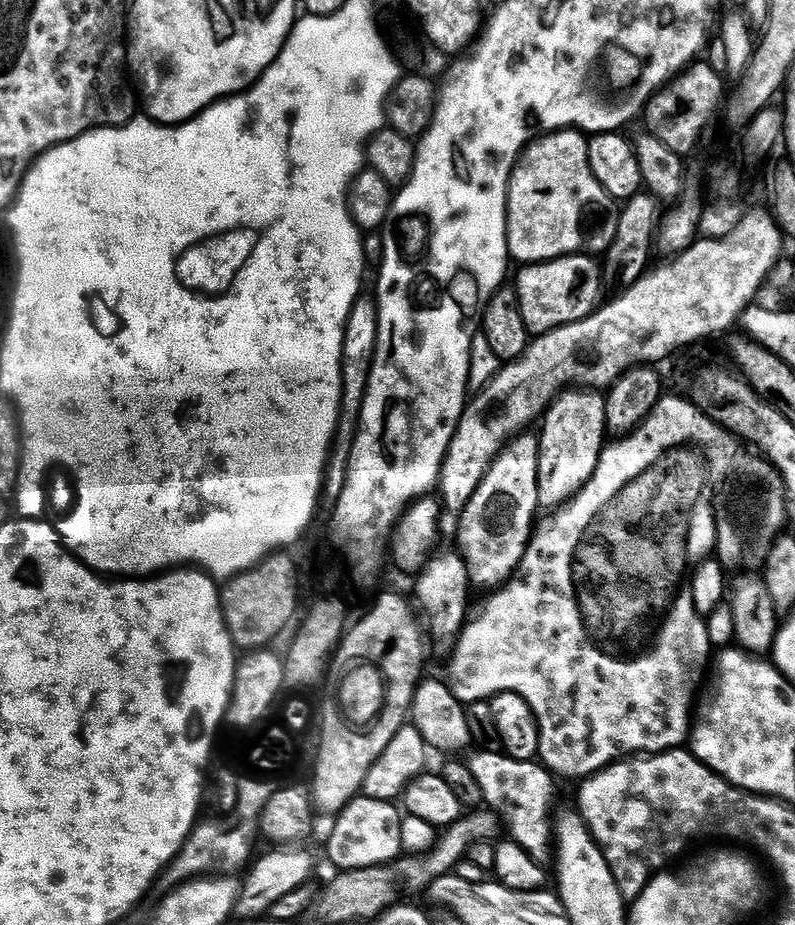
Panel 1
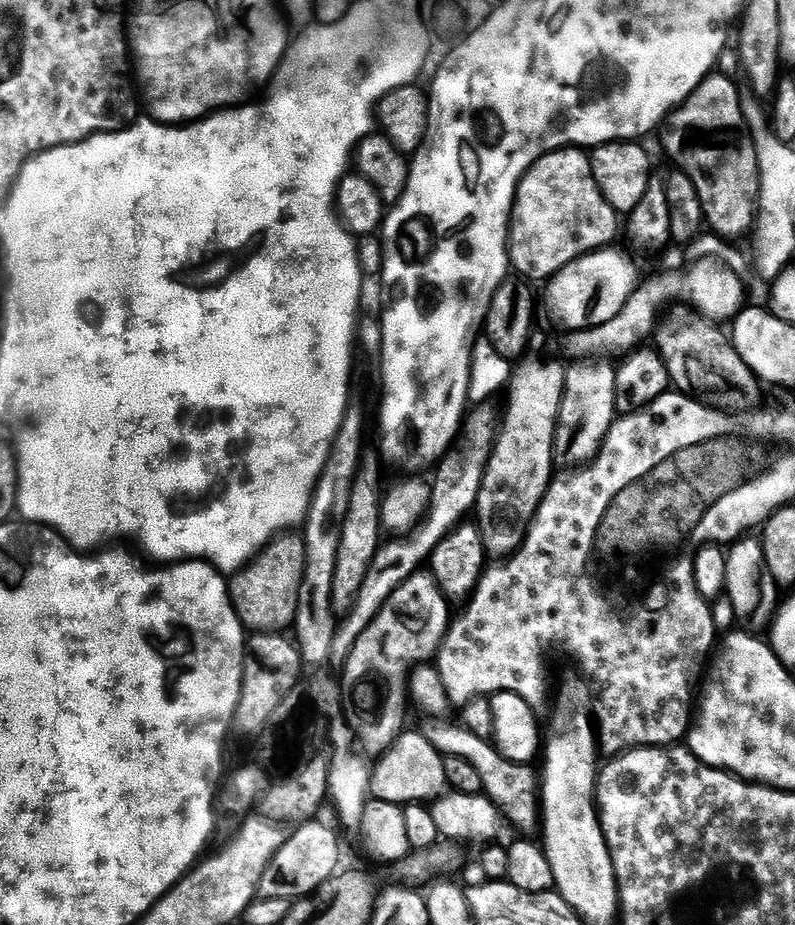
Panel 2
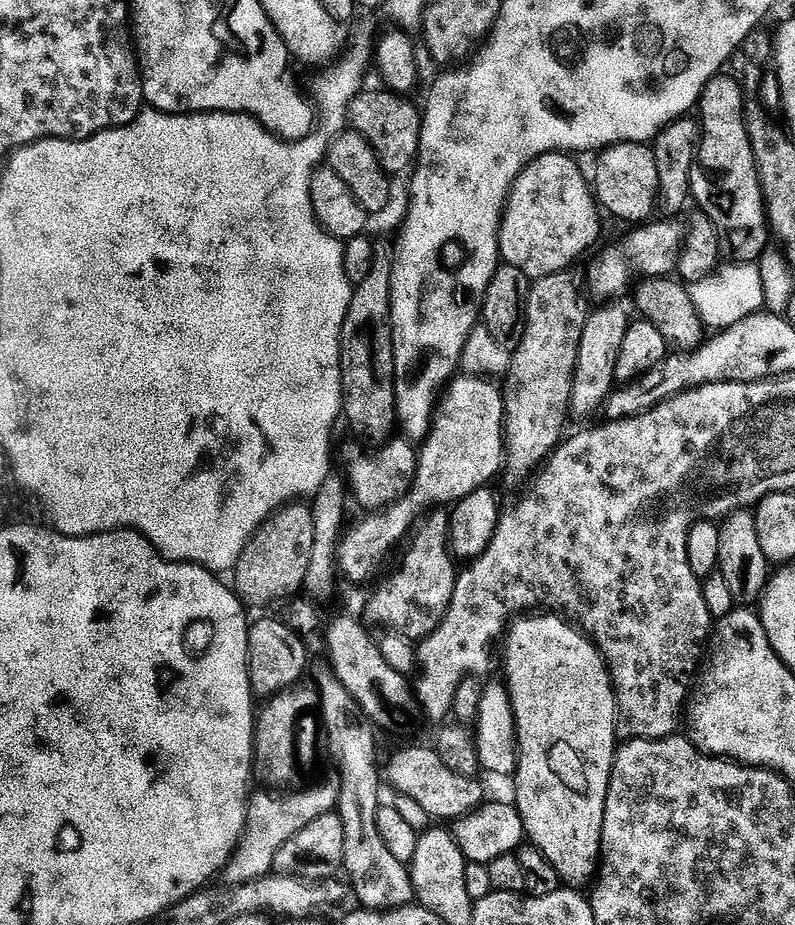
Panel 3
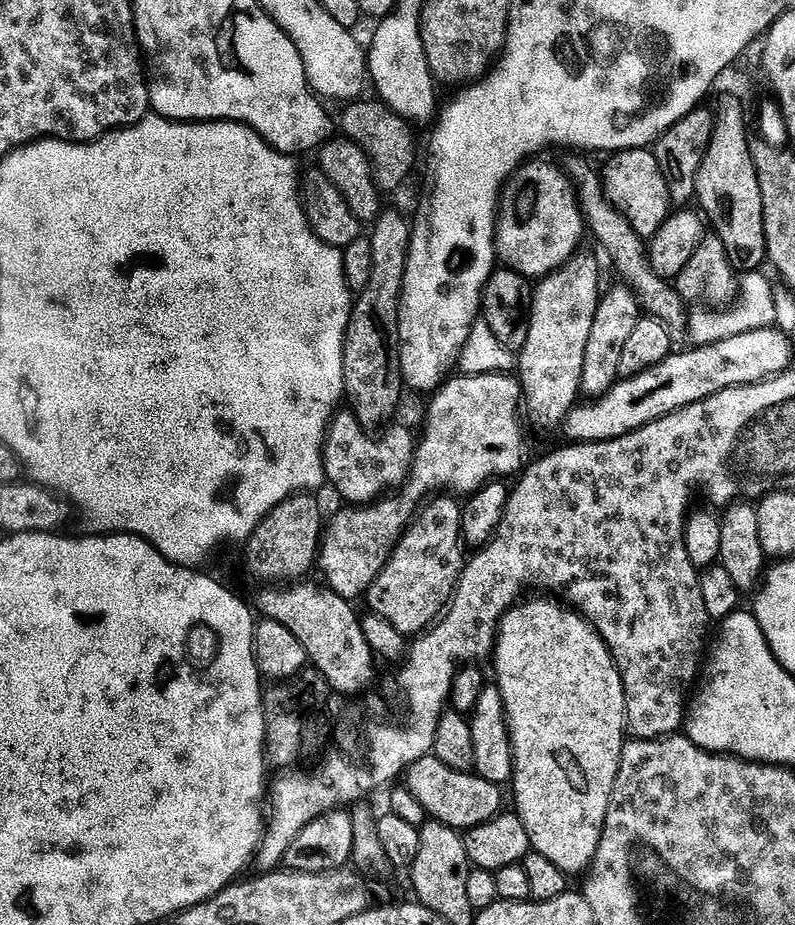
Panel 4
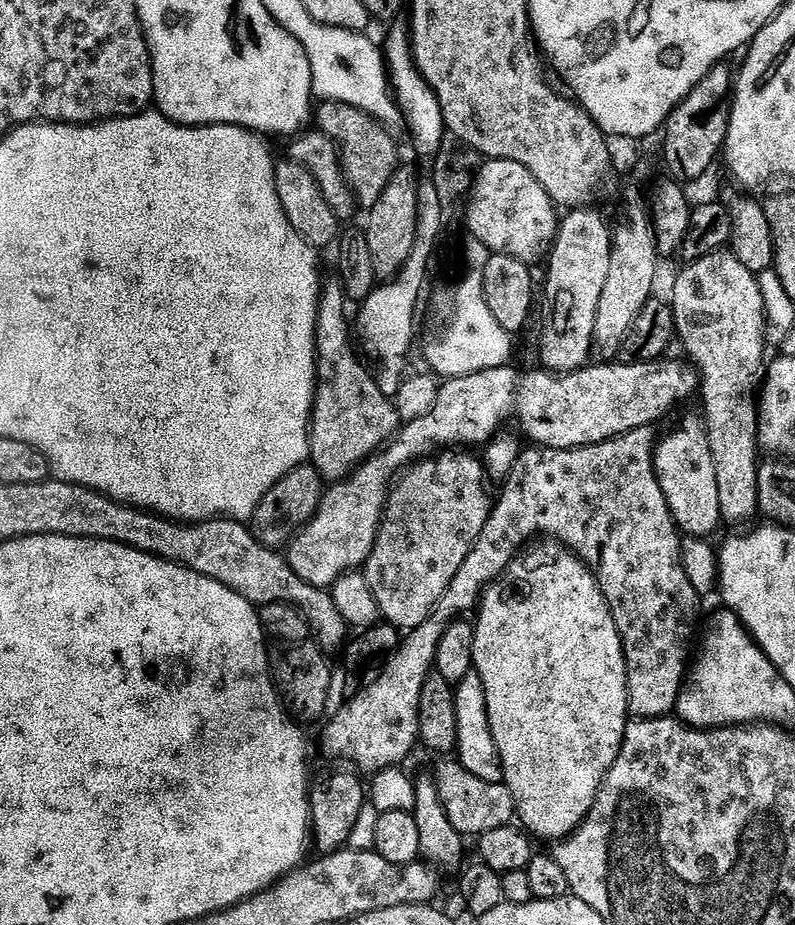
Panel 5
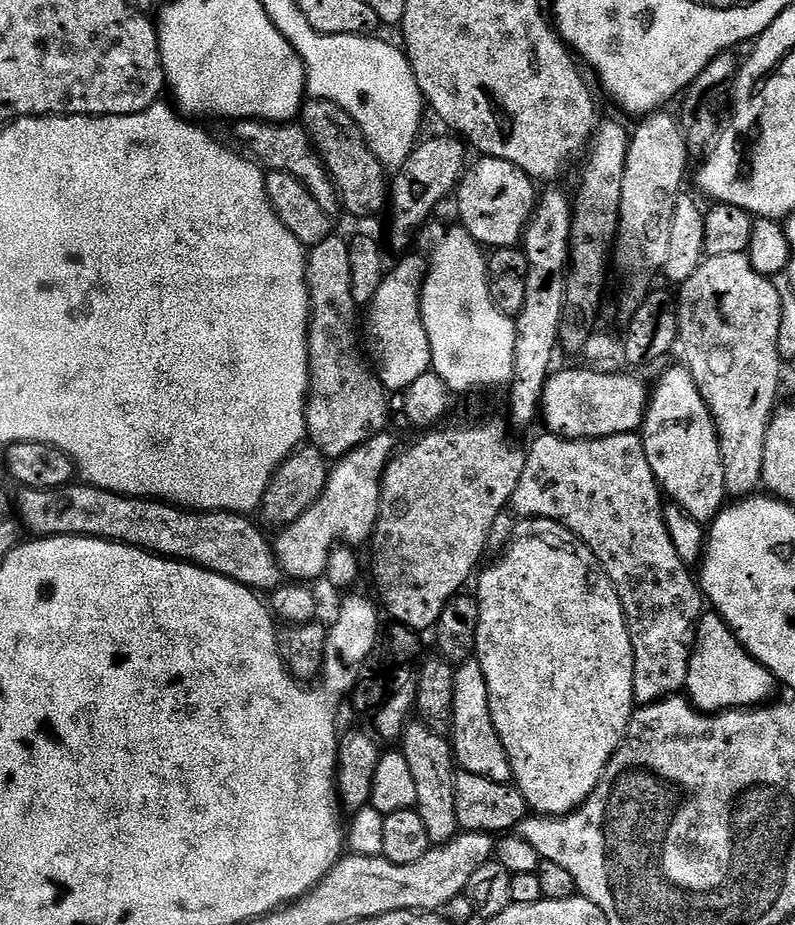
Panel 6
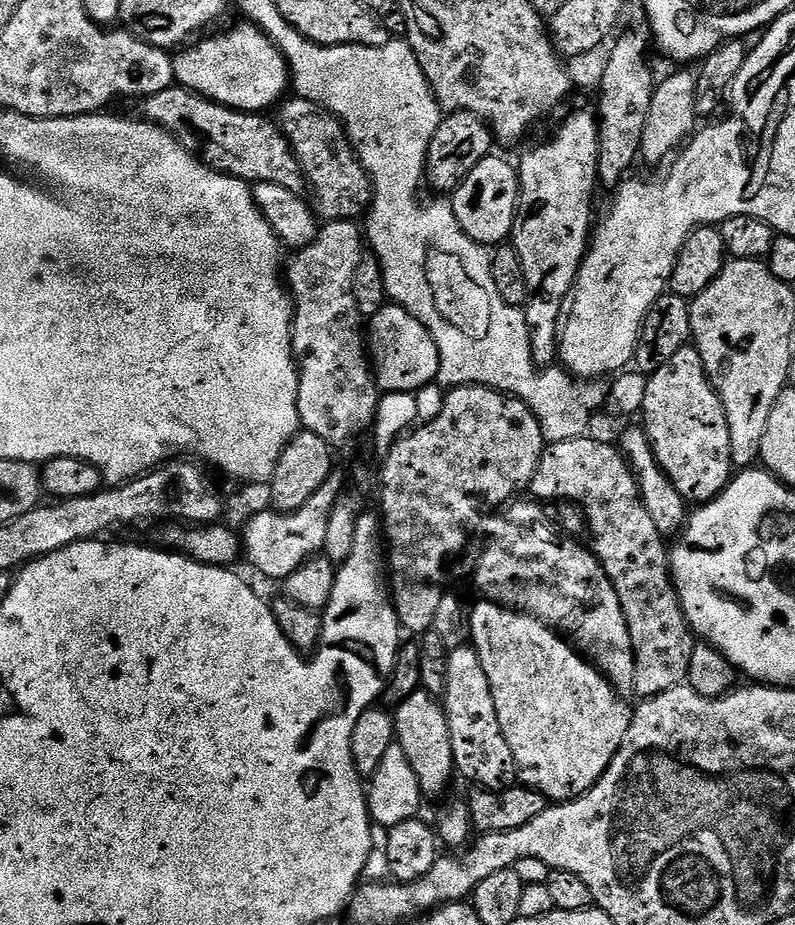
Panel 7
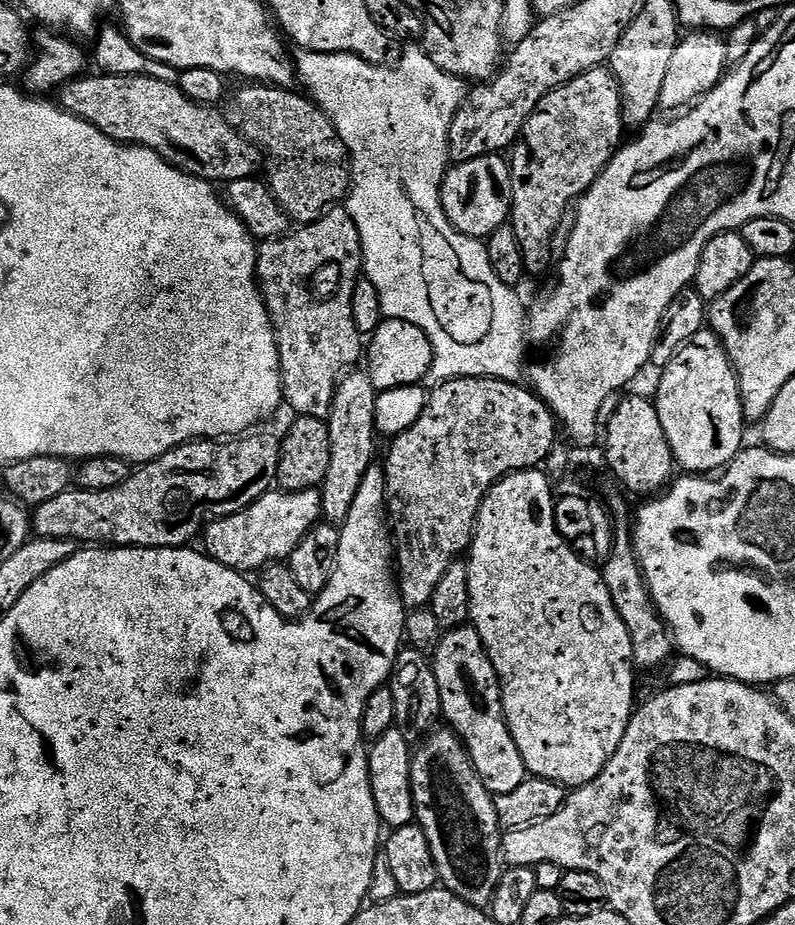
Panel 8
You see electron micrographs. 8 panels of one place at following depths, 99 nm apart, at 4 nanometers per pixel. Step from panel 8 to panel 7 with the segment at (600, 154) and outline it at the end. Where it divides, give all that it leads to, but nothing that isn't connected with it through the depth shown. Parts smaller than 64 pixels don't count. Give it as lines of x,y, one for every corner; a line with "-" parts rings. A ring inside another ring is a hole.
572,112
560,124
560,129
557,130
556,136
549,138
545,144
536,144
518,163
518,175
520,177
520,202
516,206
516,225
512,228
510,237
511,247
515,248
516,252
522,258
522,266
528,281
534,281
534,292
541,296
544,300
529,299
526,305
526,315
528,317
528,337
530,338
530,346
532,347
532,360
537,366
552,366
558,360
558,321
560,316
559,300
567,301
570,293
573,291
576,283
576,275
580,273
580,265
584,262
584,257
590,247
590,229
592,224
592,194
598,189
598,177
596,174
596,163
598,162
598,146
600,145
600,121
597,113
592,112

